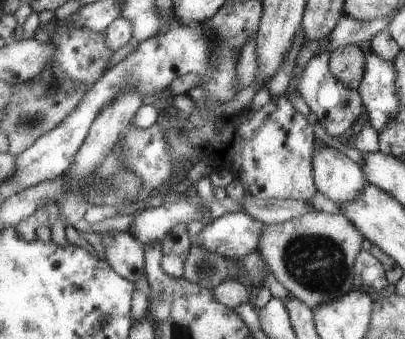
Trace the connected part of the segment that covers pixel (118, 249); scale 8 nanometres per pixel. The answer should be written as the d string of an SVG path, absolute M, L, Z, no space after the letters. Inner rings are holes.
M126 232L102 236L106 260L128 282L136 284L145 275L145 245Z

